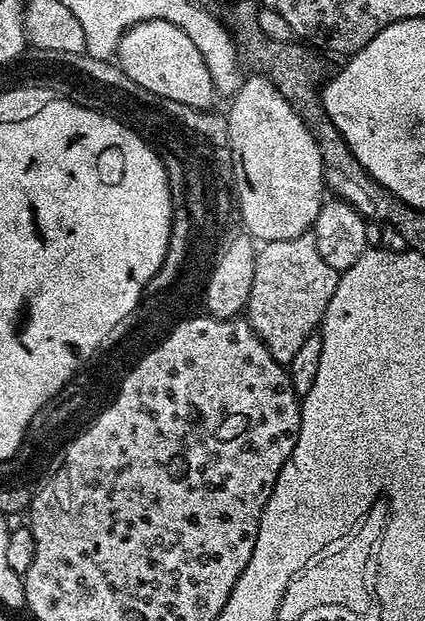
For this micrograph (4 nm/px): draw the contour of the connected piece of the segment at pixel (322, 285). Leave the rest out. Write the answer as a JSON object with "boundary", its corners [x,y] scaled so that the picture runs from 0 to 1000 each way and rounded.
{"boundary":[[[729,375],[678,388],[619,391],[605,399],[593,472],[574,507],[654,585],[678,588],[715,549],[755,528],[772,485],[781,485],[781,472],[791,472],[798,441],[760,419]]]}

